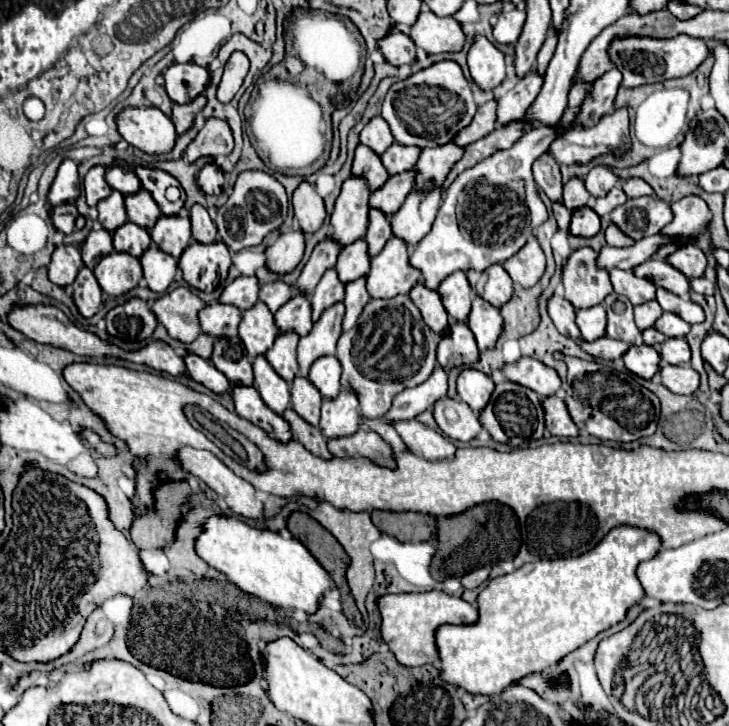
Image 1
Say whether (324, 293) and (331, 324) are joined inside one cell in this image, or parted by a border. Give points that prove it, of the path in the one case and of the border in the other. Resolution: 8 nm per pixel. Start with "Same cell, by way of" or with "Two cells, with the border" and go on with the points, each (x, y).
Two cells, with the border (313, 322), (316, 322), (320, 318), (320, 315), (323, 314), (324, 309), (331, 307), (332, 305), (334, 305), (334, 303), (343, 301)

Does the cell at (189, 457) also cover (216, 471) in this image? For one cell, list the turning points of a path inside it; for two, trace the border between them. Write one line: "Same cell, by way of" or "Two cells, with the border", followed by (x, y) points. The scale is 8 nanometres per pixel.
Same cell, by way of (203, 464)

